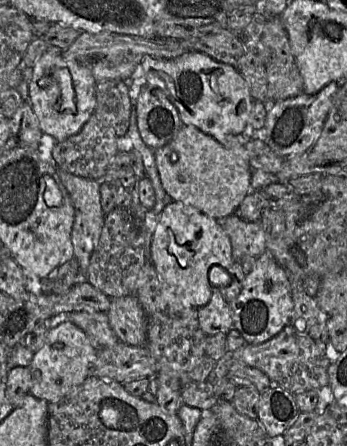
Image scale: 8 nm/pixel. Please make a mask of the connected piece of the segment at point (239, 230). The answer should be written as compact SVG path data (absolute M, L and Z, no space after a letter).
M237 213L223 219L223 229L229 237L234 262L245 255L258 257L266 251L265 233L259 221L248 222Z

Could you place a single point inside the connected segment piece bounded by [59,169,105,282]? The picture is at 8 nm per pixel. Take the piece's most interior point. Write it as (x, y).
(85, 194)

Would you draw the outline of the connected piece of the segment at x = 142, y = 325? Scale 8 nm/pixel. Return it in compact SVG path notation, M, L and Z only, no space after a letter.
M135 295L111 298L107 316L120 342L130 346L145 346L146 315Z

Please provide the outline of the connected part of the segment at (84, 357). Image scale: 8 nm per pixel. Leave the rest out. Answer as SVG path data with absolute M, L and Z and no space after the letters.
M71 321L51 328L40 350L34 353L29 366L31 386L29 393L47 403L56 403L82 385L92 375L98 351L91 345L86 333Z

